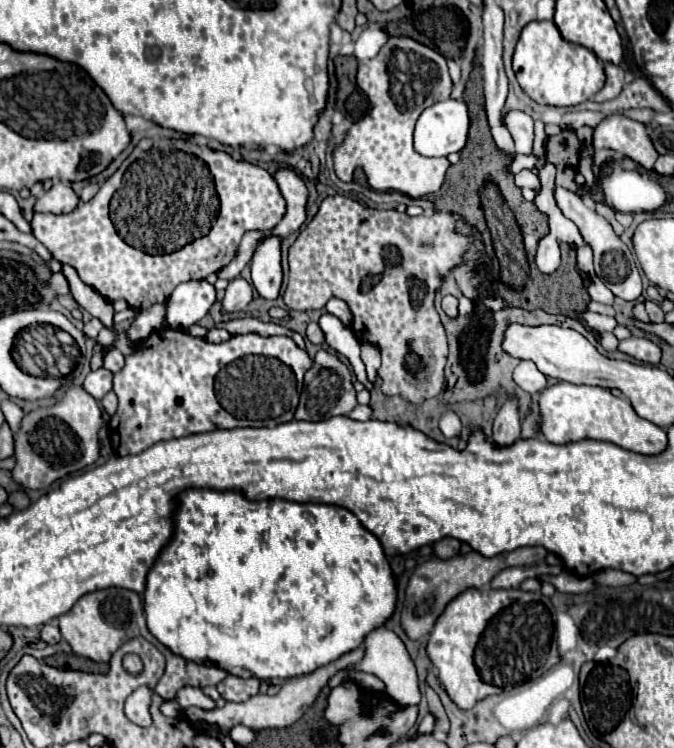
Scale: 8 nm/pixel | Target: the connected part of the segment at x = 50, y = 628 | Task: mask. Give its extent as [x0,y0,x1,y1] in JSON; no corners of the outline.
[40,622,62,644]

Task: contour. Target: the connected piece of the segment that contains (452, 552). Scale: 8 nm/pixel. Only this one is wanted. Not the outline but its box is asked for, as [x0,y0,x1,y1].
[432,538,460,560]

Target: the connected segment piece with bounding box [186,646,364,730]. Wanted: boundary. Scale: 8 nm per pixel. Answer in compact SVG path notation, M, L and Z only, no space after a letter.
M364 646L344 654L342 658L314 670L312 674L306 674L306 676L298 676L298 678L288 678L282 686L280 686L280 692L274 694L274 696L268 696L268 694L258 694L258 696L252 696L250 700L246 702L226 702L224 708L214 708L214 710L202 710L202 708L188 708L186 710L186 716L192 720L192 722L208 722L208 724L218 724L222 730L230 730L232 726L236 724L244 724L252 730L260 730L260 728L286 728L286 726L292 726L296 720L300 720L300 716L304 714L304 710L308 706L314 704L314 700L318 698L320 690L328 684L328 680L338 672L338 670L344 670L348 668L350 664L356 664L360 662L364 656Z

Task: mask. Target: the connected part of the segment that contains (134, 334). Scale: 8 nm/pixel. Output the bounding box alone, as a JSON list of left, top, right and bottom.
[126,302,166,342]

